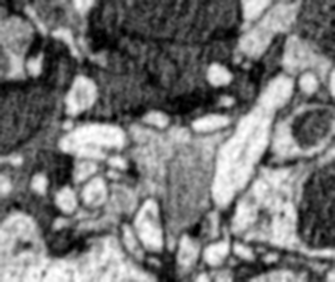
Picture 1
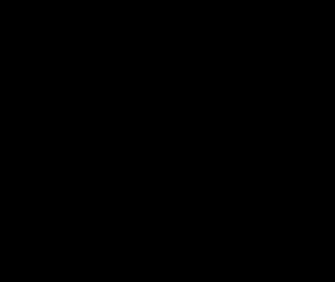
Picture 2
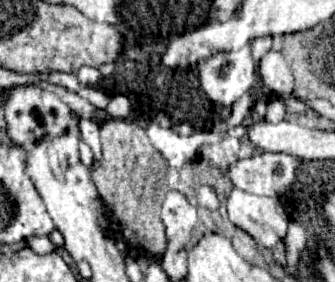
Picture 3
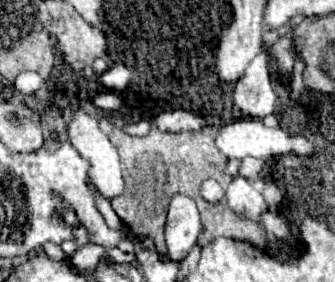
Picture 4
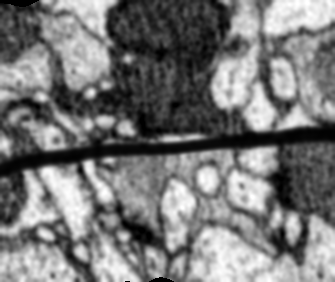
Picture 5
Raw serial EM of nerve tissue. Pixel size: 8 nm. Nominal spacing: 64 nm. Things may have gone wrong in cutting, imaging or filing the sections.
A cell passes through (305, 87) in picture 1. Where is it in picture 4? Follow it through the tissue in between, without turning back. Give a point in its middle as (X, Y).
(27, 83)

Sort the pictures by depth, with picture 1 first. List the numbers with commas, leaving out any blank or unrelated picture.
1, 4, 5, 3

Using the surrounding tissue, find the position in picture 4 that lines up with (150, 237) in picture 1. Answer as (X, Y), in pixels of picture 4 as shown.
(184, 237)

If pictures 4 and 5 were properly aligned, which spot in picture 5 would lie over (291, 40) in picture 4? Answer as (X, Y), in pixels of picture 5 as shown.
(292, 49)

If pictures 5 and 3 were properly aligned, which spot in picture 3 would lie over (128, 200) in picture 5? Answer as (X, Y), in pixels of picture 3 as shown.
(130, 215)

